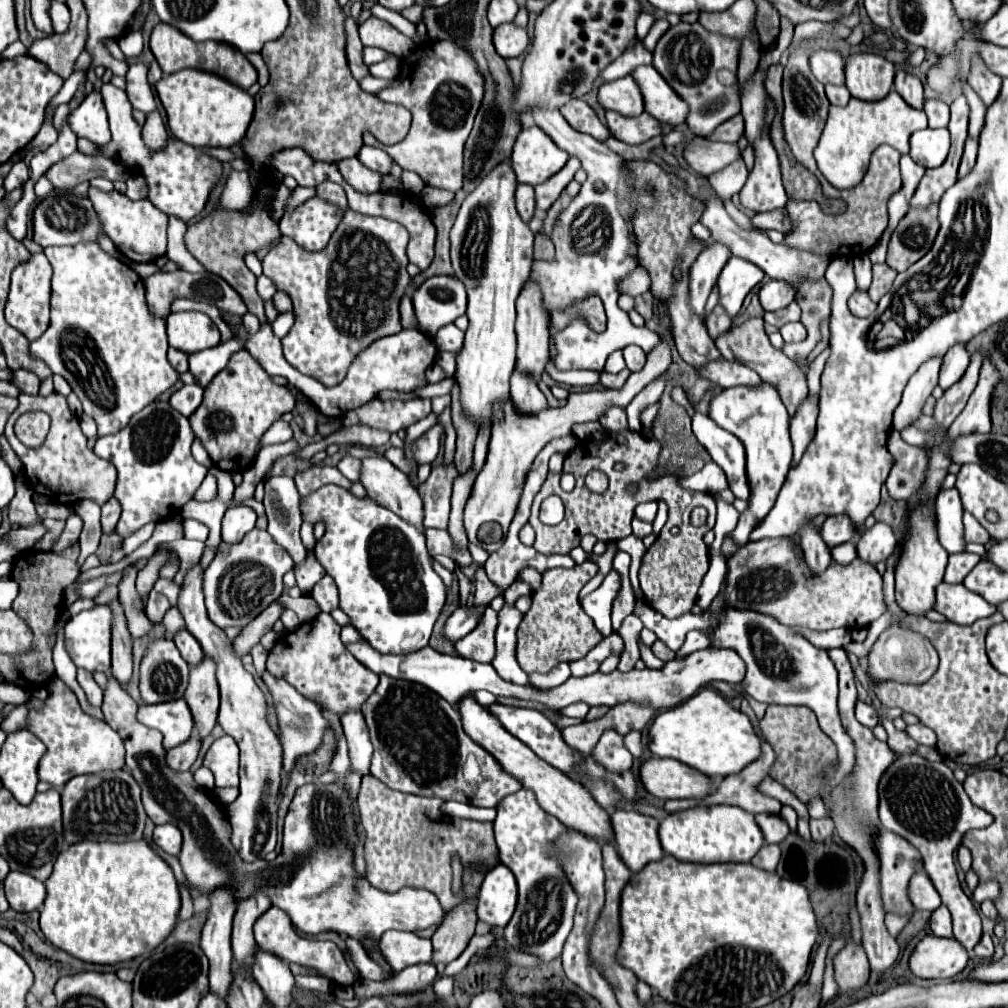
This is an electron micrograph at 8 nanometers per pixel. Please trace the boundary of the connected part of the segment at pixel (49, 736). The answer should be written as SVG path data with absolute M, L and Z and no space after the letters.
M54 677L48 683L48 699L42 711L30 711L28 715L28 731L32 731L40 741L48 747L48 753L42 757L38 767L40 781L62 789L76 775L84 773L100 773L100 771L116 771L124 767L124 745L120 735L110 729L104 721L82 711L76 695Z

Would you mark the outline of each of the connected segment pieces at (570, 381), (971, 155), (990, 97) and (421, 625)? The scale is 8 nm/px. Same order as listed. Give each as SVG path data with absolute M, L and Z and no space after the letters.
M546 361L546 369L544 369L554 381L570 385L570 387L582 387L582 385L598 385L598 375L596 371L558 371L552 361Z
M972 137L966 139L964 155L962 155L962 161L960 161L960 177L966 175L974 167L974 161L976 161L976 141L978 139L972 139Z
M974 59L972 63L972 73L968 77L968 83L970 87L978 93L978 97L982 99L982 103L986 107L990 107L998 95L1000 95L1000 87L1002 87L1002 77L990 73L984 63L980 59Z
M324 485L308 499L302 499L304 521L326 523L326 533L318 539L314 553L340 591L340 609L352 619L360 635L380 653L414 653L428 645L432 627L446 601L446 585L434 573L422 529L404 523L386 507L376 507L368 497L358 499L338 485Z

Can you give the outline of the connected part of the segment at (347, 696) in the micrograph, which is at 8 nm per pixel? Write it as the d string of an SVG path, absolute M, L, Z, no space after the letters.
M318 613L314 621L302 623L296 629L296 635L278 639L268 655L266 667L274 677L286 679L294 685L306 699L326 705L336 715L362 707L378 685L378 675L368 671L362 663L356 663L356 657L344 647L340 641L340 625L330 617L330 613Z

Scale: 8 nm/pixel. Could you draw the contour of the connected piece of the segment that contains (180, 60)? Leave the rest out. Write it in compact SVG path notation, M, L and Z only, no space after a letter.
M158 23L154 27L152 37L150 37L150 49L152 49L158 65L162 67L164 75L186 69L186 67L196 67L202 71L214 71L216 75L220 75L244 89L250 89L258 79L258 73L252 67L252 63L240 51L236 51L234 47L228 47L228 43L212 43L212 41L196 43L196 41L188 39L182 31L168 27L168 23Z

